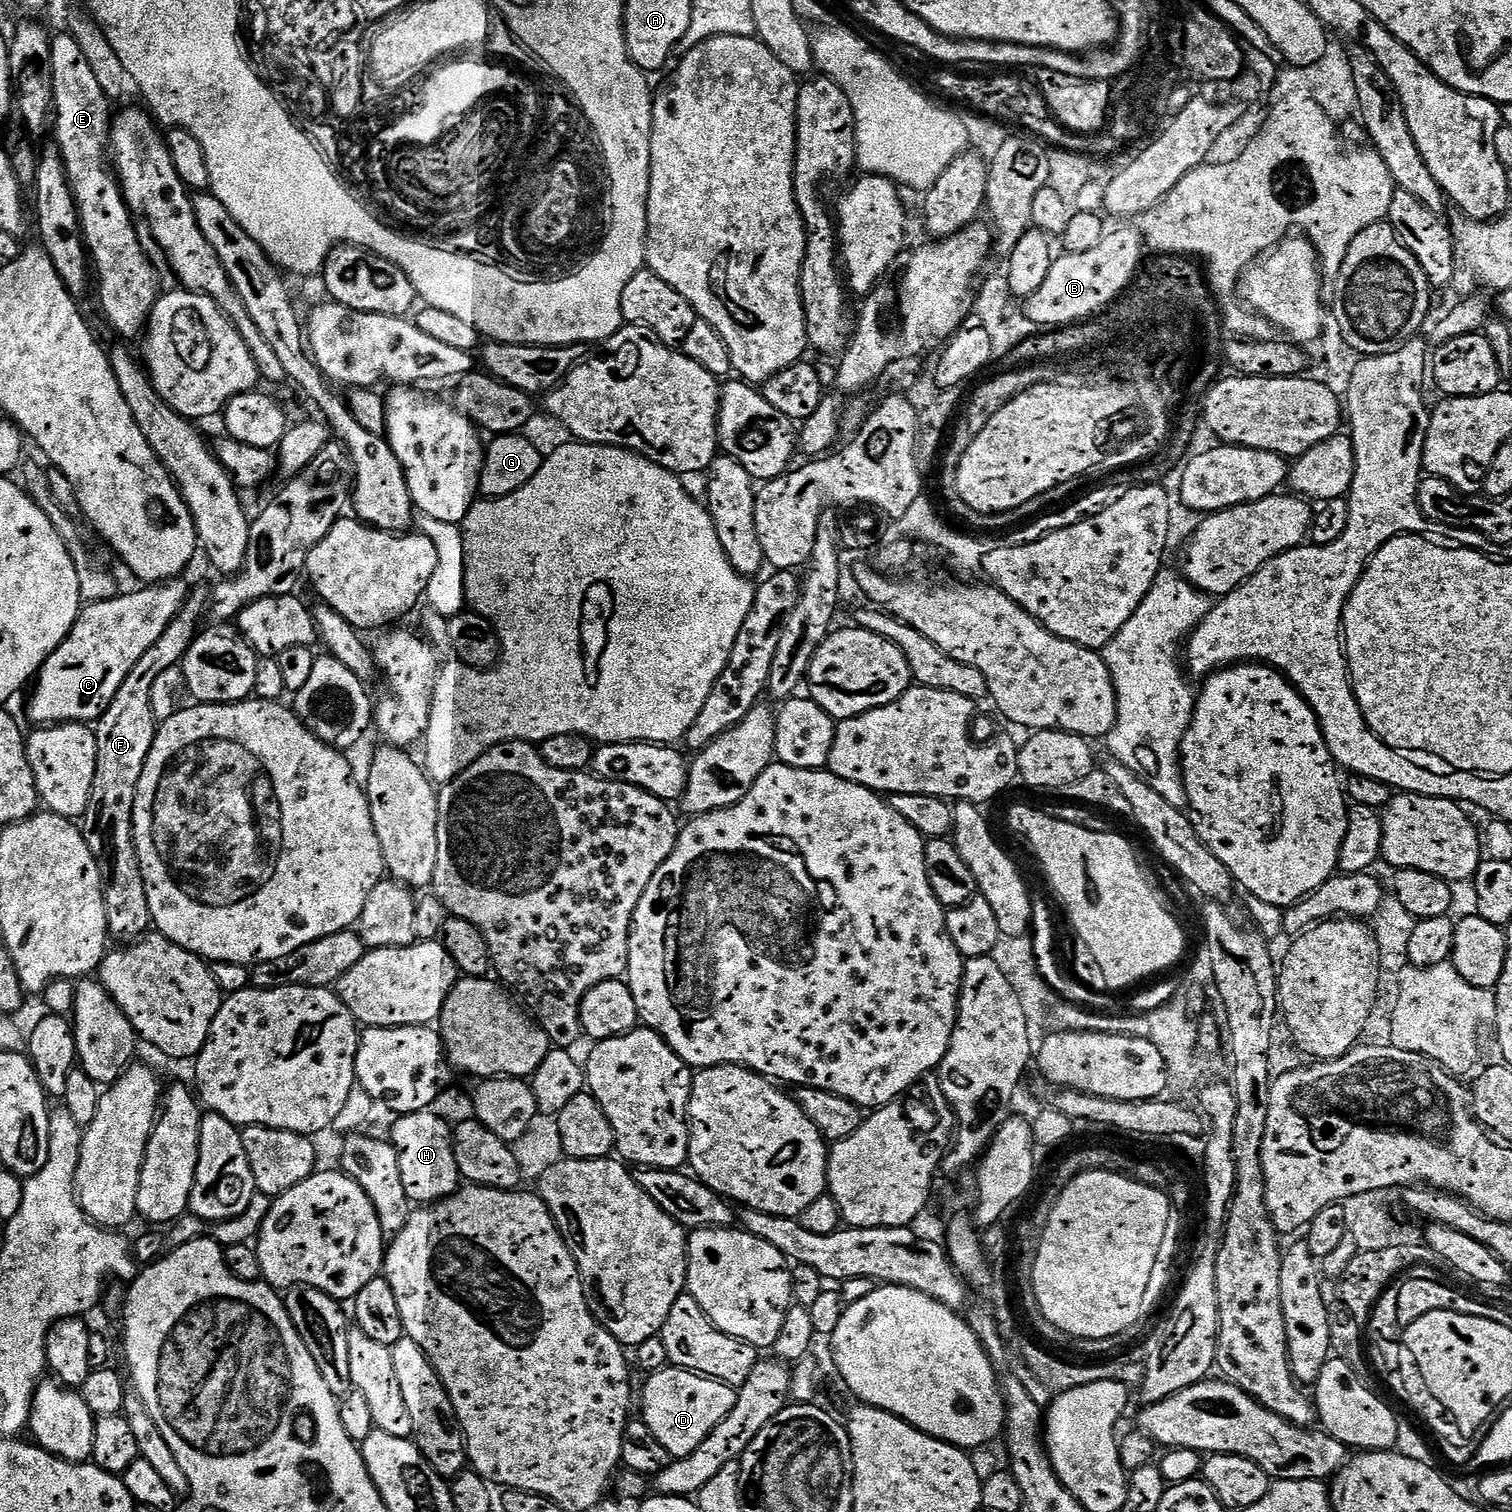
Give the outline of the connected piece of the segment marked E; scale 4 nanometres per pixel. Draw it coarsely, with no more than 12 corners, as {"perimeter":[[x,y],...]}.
{"perimeter":[[52,36],[55,143],[100,308],[139,337],[161,295],[110,167],[113,109]]}

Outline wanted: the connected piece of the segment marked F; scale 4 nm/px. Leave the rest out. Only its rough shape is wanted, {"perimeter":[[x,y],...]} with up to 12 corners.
{"perimeter":[[193,587],[95,721],[82,831],[108,935],[153,927],[134,842],[134,798],[158,722],[150,690],[201,631]]}

